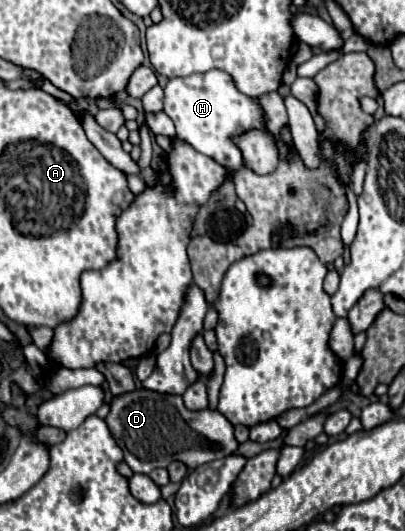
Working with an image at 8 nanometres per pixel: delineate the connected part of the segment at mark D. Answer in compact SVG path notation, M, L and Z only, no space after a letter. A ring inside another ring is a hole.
M137 387L133 393L115 397L111 401L111 413L105 417L105 421L111 427L117 445L125 453L125 463L133 469L133 473L143 473L143 475L149 475L157 467L167 467L171 461L181 461L189 469L197 469L199 465L233 455L239 447L239 441L235 439L233 423L217 409L207 407L203 411L189 411L183 405L183 399L179 395L163 395L163 393L147 391L143 387Z

